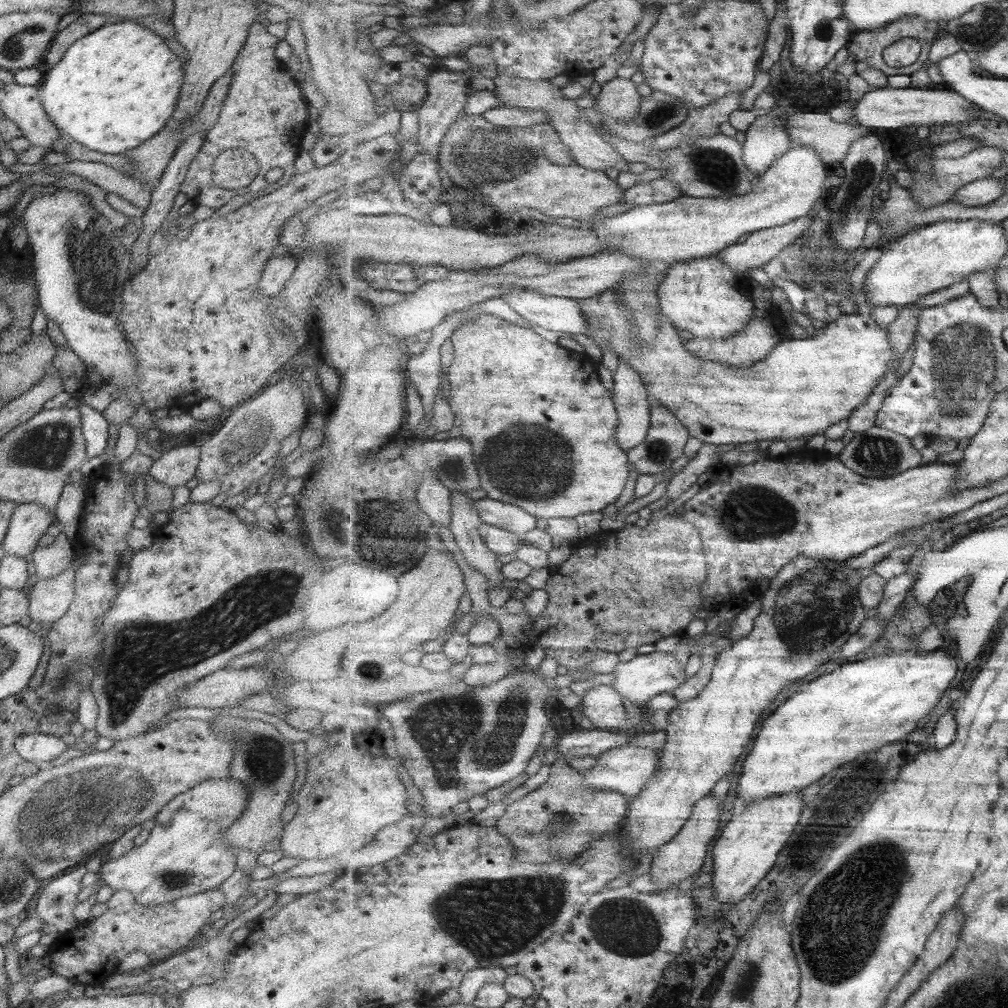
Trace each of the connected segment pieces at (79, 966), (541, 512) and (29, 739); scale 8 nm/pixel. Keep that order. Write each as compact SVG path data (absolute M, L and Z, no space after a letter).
M218 888L208 889L192 896L183 896L174 902L165 902L149 907L136 902L130 891L122 889L117 890L106 903L108 908L101 916L80 922L76 928L62 933L51 944L48 954L51 960L50 968L56 974L73 981L74 984L102 986L108 977L117 973L119 962L133 951L144 951L152 963L155 963L192 948L203 935L203 931L211 924L211 922L207 922L208 917L214 919L220 915L220 910L227 904L224 892Z
M481 314L461 325L454 331L451 341L455 347L455 358L449 371L452 382L450 403L457 414L457 426L462 428L462 436L474 445L475 457L483 482L482 487L488 492L490 498L517 504L538 518L577 518L582 514L602 511L624 494L628 486L632 462L629 453L617 443L617 428L621 424L621 415L617 409L615 394L604 386L598 365L588 353L566 349L542 338L542 335L533 329L517 325L493 314Z
M26 733L15 738L15 750L27 764L48 765L68 748L62 737L50 733Z

